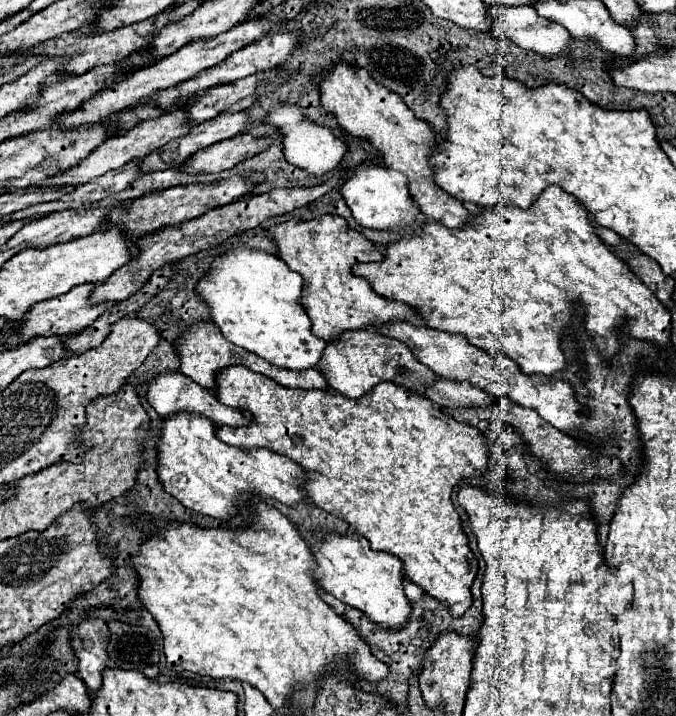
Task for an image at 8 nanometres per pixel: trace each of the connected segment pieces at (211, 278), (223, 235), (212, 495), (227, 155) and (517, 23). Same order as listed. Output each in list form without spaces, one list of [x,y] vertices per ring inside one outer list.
[[[234,248],[226,254],[218,256],[216,262],[210,264],[208,274],[196,284],[198,298],[210,308],[210,318],[222,334],[236,346],[246,348],[248,352],[258,354],[266,362],[288,368],[288,370],[306,370],[316,368],[318,360],[322,358],[322,352],[326,348],[326,342],[316,338],[310,332],[310,318],[300,306],[300,294],[302,294],[302,276],[294,270],[290,270],[282,260],[274,254],[268,254],[264,250],[254,248]]]
[[[340,174],[334,176],[334,180],[328,180],[320,186],[314,188],[276,188],[268,194],[260,194],[260,196],[250,196],[250,198],[240,198],[232,204],[208,210],[206,214],[202,214],[200,218],[188,220],[188,222],[180,222],[174,226],[166,226],[160,228],[152,234],[140,236],[138,240],[134,240],[134,246],[138,248],[138,256],[132,258],[128,264],[124,264],[122,268],[118,268],[106,282],[98,284],[92,294],[90,294],[90,304],[102,304],[102,302],[120,302],[126,300],[130,294],[138,292],[144,282],[150,278],[150,274],[166,264],[172,264],[176,260],[182,260],[190,254],[198,254],[200,250],[208,250],[214,248],[218,244],[222,244],[226,238],[246,232],[250,228],[256,228],[258,224],[262,224],[266,218],[272,216],[280,216],[280,214],[288,214],[320,196],[324,196],[326,192],[330,192],[334,188],[334,182],[340,178]]]
[[[172,414],[162,418],[162,430],[160,430],[160,440],[156,444],[158,452],[158,482],[162,488],[174,496],[180,504],[186,508],[208,514],[212,518],[228,520],[230,516],[236,514],[236,500],[240,494],[260,494],[268,498],[276,498],[282,504],[296,504],[304,500],[304,478],[306,474],[302,468],[298,468],[296,462],[292,462],[286,456],[280,456],[276,452],[270,452],[268,448],[236,448],[230,444],[222,444],[222,440],[216,438],[216,426],[204,418],[202,414]]]
[[[238,134],[236,138],[216,142],[206,150],[190,156],[180,170],[186,174],[202,174],[202,172],[222,172],[234,168],[238,162],[262,152],[268,148],[266,138],[254,138],[250,134]]]
[[[488,6],[488,16],[494,20],[490,34],[508,38],[516,46],[538,52],[542,56],[560,54],[566,48],[566,42],[570,40],[570,34],[564,26],[550,22],[546,18],[540,18],[532,6]]]

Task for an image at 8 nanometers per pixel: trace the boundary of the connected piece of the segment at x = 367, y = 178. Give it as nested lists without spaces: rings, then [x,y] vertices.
[[[366,162],[356,168],[356,172],[342,184],[340,196],[352,210],[354,220],[360,226],[374,228],[374,230],[402,230],[410,222],[414,222],[416,214],[420,212],[418,206],[410,200],[408,192],[408,178],[402,172],[394,172],[386,166],[378,166],[372,162]]]

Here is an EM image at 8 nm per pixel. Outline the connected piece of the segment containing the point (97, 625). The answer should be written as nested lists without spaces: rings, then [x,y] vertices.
[[[100,618],[82,620],[70,632],[70,644],[78,658],[78,676],[84,680],[90,692],[96,692],[102,684],[102,670],[106,668],[106,646],[108,646],[108,626]]]

